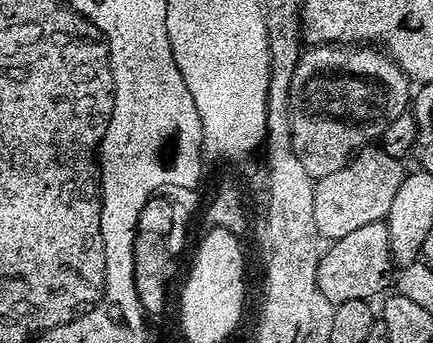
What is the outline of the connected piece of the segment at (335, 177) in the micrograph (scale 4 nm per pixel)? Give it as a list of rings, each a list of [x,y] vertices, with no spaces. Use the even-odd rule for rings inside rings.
[[[366,145],[349,158],[343,169],[327,173],[313,184],[315,197],[315,229],[322,240],[332,241],[347,237],[354,229],[388,220],[391,201],[399,193],[407,171],[401,168],[401,159],[391,157],[379,145]]]

